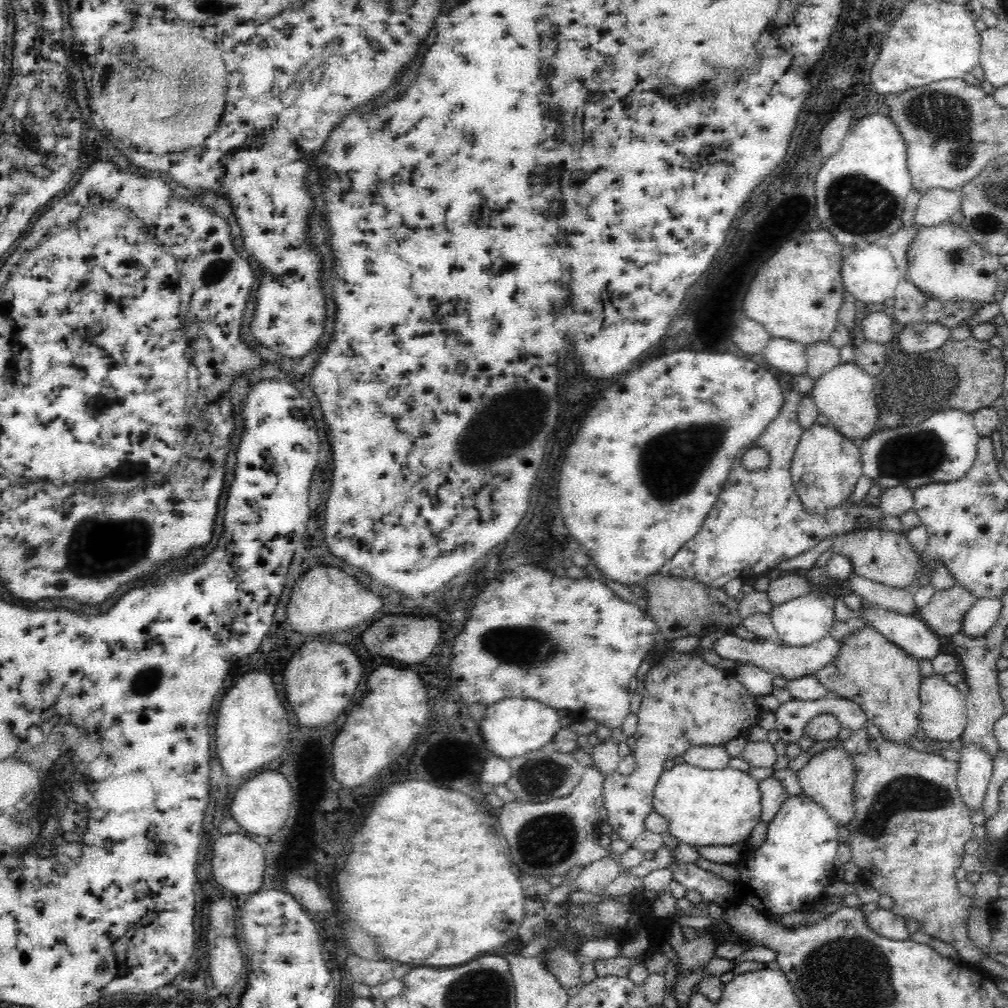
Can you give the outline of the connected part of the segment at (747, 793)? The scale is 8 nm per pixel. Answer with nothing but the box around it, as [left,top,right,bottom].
[654,762,760,846]

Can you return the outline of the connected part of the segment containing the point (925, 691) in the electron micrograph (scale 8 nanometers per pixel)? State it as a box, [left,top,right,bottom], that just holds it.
[920,674,968,742]

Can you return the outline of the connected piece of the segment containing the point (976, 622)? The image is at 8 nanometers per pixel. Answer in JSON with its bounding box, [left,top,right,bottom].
[961,596,1002,637]

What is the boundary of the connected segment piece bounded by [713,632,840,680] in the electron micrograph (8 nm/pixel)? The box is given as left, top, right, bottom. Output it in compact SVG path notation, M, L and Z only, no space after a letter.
M726 632L722 638L714 642L713 649L722 658L728 658L728 660L734 660L741 664L757 666L769 672L772 676L782 676L786 680L794 680L794 678L814 675L820 668L834 661L839 653L839 646L840 642L836 641L830 634L806 646L792 646L780 640L772 641L772 639L762 637L756 637L755 640L746 640L734 635L734 632Z

